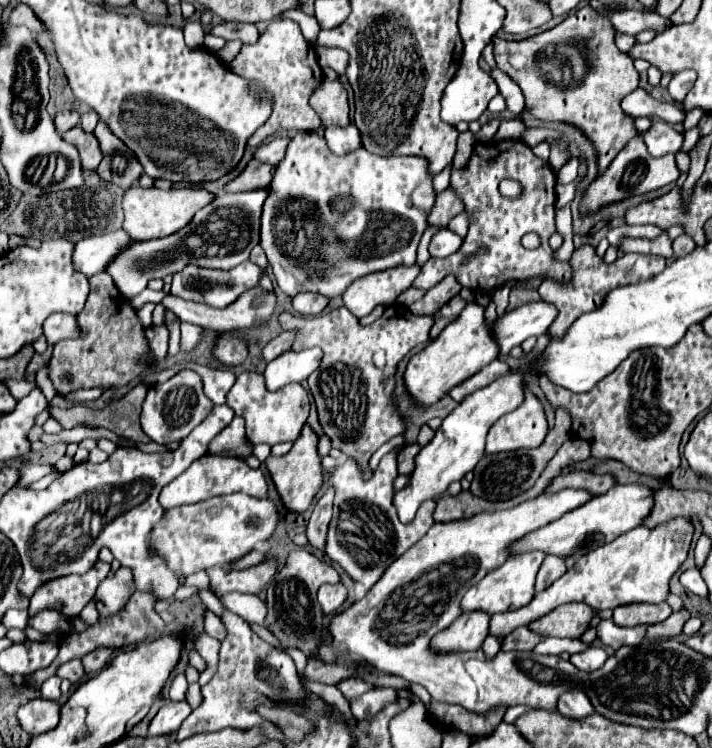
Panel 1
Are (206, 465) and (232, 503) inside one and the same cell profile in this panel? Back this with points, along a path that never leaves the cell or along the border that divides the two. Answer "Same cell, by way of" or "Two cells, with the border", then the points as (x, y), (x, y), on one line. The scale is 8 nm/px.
Two cells, with the border (166, 511), (179, 506), (198, 504), (215, 496), (232, 493), (243, 493), (257, 498), (267, 497)

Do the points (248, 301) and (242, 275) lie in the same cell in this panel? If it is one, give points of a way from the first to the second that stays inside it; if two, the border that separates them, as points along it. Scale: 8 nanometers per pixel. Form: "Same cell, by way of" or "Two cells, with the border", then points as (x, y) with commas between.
Two cells, with the border (192, 301), (207, 304), (207, 306), (212, 306), (213, 308), (226, 308), (232, 301), (236, 300), (236, 297), (239, 297), (240, 293), (259, 285)

